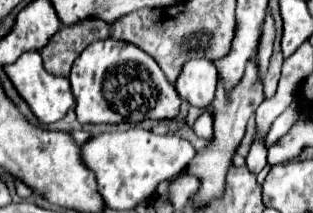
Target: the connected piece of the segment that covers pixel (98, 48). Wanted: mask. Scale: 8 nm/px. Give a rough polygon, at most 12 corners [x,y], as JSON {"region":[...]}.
{"region":[[90,44],[70,84],[80,124],[174,120],[182,98],[152,56]]}

